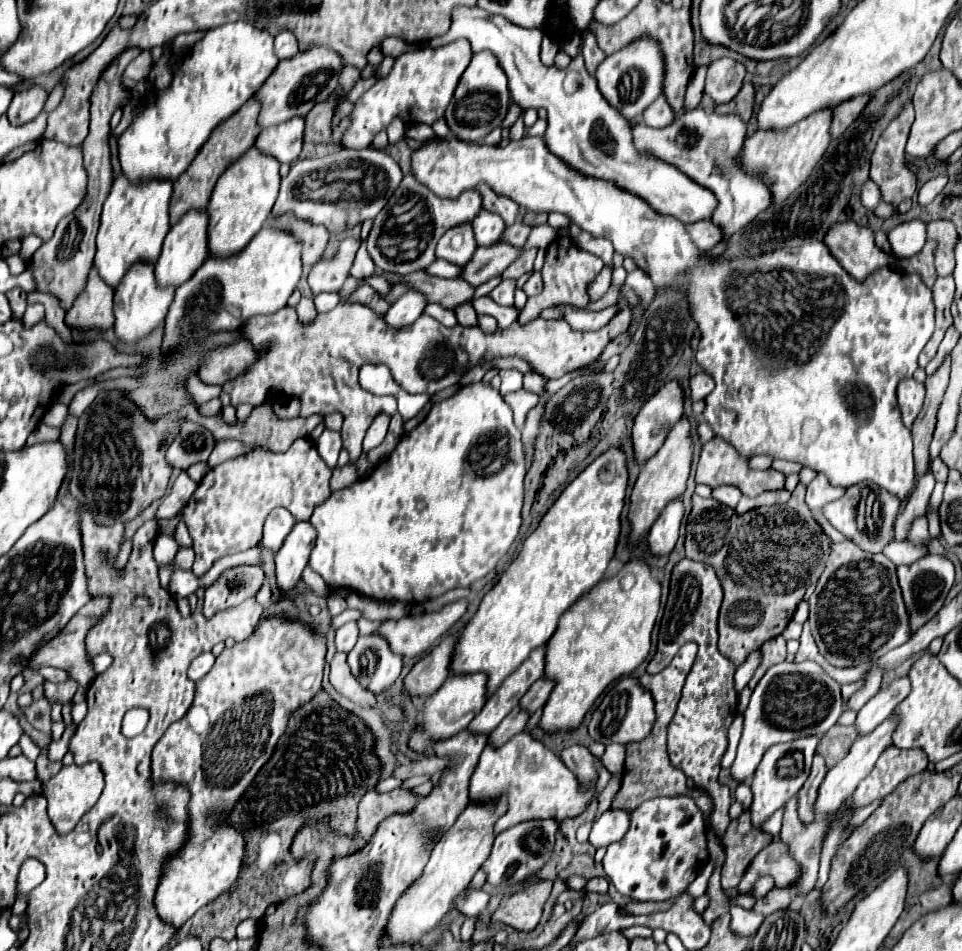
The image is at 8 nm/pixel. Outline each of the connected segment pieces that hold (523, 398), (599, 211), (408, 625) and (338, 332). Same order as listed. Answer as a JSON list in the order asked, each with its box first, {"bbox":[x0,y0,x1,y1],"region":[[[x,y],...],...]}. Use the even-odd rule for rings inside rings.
[{"bbox":[503,390,539,428],"region":[[[517,390],[517,392],[511,392],[511,394],[505,394],[503,396],[503,400],[511,406],[511,410],[513,410],[513,422],[517,424],[517,428],[521,428],[521,424],[525,422],[525,416],[527,416],[527,412],[533,408],[533,404],[537,404],[539,402],[539,396],[537,394],[533,394],[533,392],[529,392],[529,390]]]},{"bbox":[413,136,935,502],"region":[[[523,136],[517,142],[509,142],[507,146],[473,146],[461,140],[431,140],[427,142],[423,148],[413,152],[413,176],[417,180],[421,180],[421,184],[425,184],[431,192],[435,192],[441,198],[455,198],[459,196],[463,190],[475,188],[479,182],[489,184],[495,192],[501,192],[501,196],[511,198],[513,202],[517,202],[519,206],[527,208],[529,212],[563,212],[567,216],[571,216],[571,220],[575,224],[581,226],[581,230],[593,234],[593,236],[605,236],[613,242],[615,252],[619,252],[621,256],[629,256],[635,260],[635,264],[639,268],[643,268],[649,278],[653,280],[655,286],[665,286],[671,288],[675,284],[681,284],[681,290],[685,290],[687,300],[691,304],[691,316],[693,320],[699,324],[701,330],[701,342],[699,342],[699,350],[697,350],[697,362],[699,366],[713,376],[715,380],[715,390],[705,398],[705,420],[709,422],[709,426],[713,428],[715,436],[727,440],[729,444],[733,444],[737,448],[737,452],[745,458],[751,458],[755,454],[769,454],[773,458],[785,458],[785,460],[795,460],[801,462],[803,466],[809,466],[821,474],[825,474],[829,478],[829,482],[833,486],[841,486],[841,488],[849,488],[853,484],[859,482],[871,482],[877,484],[879,488],[885,488],[891,496],[899,498],[899,502],[905,502],[913,496],[915,492],[915,466],[913,466],[913,442],[911,442],[911,432],[901,424],[901,412],[897,406],[897,384],[903,378],[911,378],[913,372],[917,370],[917,356],[923,350],[923,346],[929,342],[931,334],[933,334],[933,326],[935,326],[935,306],[931,300],[931,290],[921,282],[921,278],[917,274],[899,274],[897,270],[891,268],[881,268],[877,270],[873,276],[867,278],[867,282],[859,284],[855,282],[843,268],[841,264],[837,264],[837,260],[831,256],[831,252],[827,250],[827,246],[819,240],[811,240],[809,244],[801,246],[801,250],[797,254],[791,254],[785,262],[767,262],[769,254],[763,256],[753,256],[753,258],[739,258],[733,262],[715,262],[715,260],[703,260],[701,252],[697,250],[697,246],[693,246],[693,242],[689,240],[689,234],[685,230],[685,226],[681,226],[679,220],[675,220],[673,216],[661,216],[657,212],[653,212],[653,208],[649,204],[645,204],[639,196],[633,196],[625,190],[619,190],[613,182],[605,182],[605,180],[597,180],[597,178],[587,178],[583,174],[577,174],[575,170],[571,170],[563,160],[559,160],[557,156],[553,156],[547,146],[545,140],[539,138],[527,138]],[[773,316],[783,316],[789,320],[789,328],[793,330],[815,330],[819,334],[819,350],[805,362],[801,364],[799,360],[795,360],[793,356],[769,356],[767,352],[755,348],[753,340],[745,334],[745,324],[779,324],[779,320],[773,320]]]},{"bbox":[377,598,469,658],"region":[[[465,598],[461,600],[455,600],[447,606],[443,606],[441,610],[437,612],[423,612],[423,614],[411,614],[411,616],[405,616],[401,620],[387,620],[383,622],[383,626],[377,630],[377,634],[381,634],[389,644],[391,644],[391,650],[401,654],[401,656],[407,656],[407,658],[413,658],[413,656],[421,656],[425,652],[429,652],[435,642],[465,614],[469,602]]]},{"bbox":[221,302,631,462],"region":[[[339,302],[331,312],[319,314],[311,324],[299,324],[295,310],[285,306],[275,314],[249,318],[241,326],[241,338],[253,346],[257,360],[221,388],[231,396],[233,406],[239,402],[261,406],[273,394],[299,398],[299,416],[303,418],[341,412],[345,418],[341,431],[343,447],[349,452],[349,462],[355,462],[361,456],[363,436],[375,416],[397,412],[397,400],[393,396],[373,396],[359,386],[357,374],[363,364],[385,364],[393,380],[409,394],[435,394],[457,384],[469,368],[469,354],[473,354],[473,366],[495,356],[519,356],[545,378],[561,378],[567,372],[593,364],[605,346],[625,332],[629,324],[631,308],[625,308],[605,328],[595,332],[577,332],[565,320],[537,318],[527,326],[515,322],[507,330],[483,334],[481,328],[465,328],[461,324],[447,328],[427,314],[415,320],[413,326],[389,328],[383,316],[355,302]]]}]

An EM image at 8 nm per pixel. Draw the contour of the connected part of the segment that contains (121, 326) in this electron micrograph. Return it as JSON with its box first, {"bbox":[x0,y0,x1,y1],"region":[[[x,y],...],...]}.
{"bbox":[115,262,175,344],"region":[[[137,262],[123,276],[121,286],[115,288],[115,332],[123,342],[135,344],[143,336],[147,336],[165,316],[169,304],[173,302],[175,288],[161,288],[155,280],[155,266],[149,262]]]}

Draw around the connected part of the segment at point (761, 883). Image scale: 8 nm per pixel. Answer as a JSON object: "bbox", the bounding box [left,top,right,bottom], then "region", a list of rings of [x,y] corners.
{"bbox":[751,876,775,898],"region":[[[763,876],[763,878],[759,878],[759,880],[753,884],[751,892],[753,892],[755,898],[763,898],[769,890],[773,890],[773,886],[775,886],[773,878],[771,878],[771,876]]]}

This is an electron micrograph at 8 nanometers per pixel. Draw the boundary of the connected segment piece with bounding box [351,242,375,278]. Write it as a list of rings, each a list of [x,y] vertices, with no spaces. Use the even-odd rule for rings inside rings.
[[[363,242],[361,248],[359,248],[359,252],[357,252],[357,256],[355,256],[355,262],[353,262],[353,266],[351,266],[351,276],[353,276],[353,278],[369,276],[373,270],[375,270],[375,264],[373,264],[373,260],[369,258],[369,254],[367,254],[367,250],[365,250],[365,242]]]

